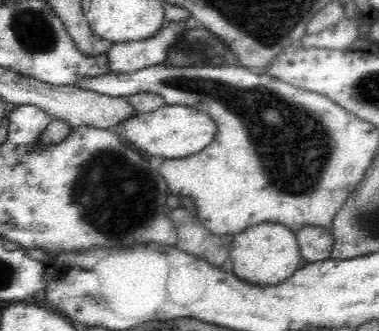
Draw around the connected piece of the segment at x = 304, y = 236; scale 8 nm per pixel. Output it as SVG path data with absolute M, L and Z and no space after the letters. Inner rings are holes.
M306 226L296 234L301 258L307 263L316 263L331 258L334 239L327 228Z

